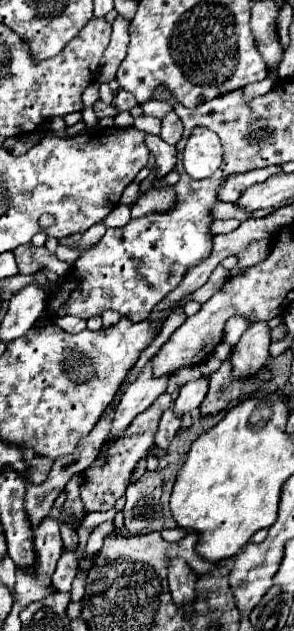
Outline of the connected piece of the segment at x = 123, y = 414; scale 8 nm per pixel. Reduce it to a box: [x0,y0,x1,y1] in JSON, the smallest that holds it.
[111,362,173,434]

